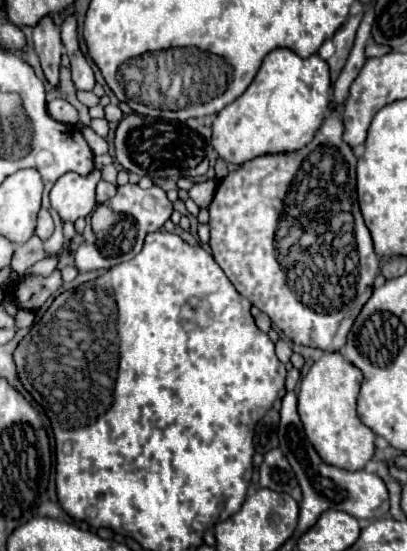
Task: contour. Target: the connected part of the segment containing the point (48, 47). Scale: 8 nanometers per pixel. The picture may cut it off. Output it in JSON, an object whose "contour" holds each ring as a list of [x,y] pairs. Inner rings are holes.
{"contour":[[[43,18],[35,28],[33,28],[33,42],[35,42],[35,52],[39,54],[41,68],[45,72],[47,82],[57,88],[59,86],[59,66],[61,66],[61,50],[63,42],[59,36],[59,28],[51,18]]]}

